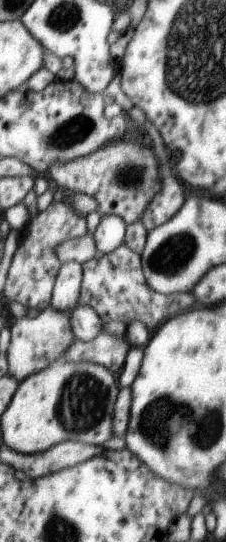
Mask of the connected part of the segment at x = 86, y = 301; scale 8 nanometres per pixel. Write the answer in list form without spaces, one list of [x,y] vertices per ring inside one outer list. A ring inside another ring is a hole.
[[[122,243],[106,255],[98,254],[90,261],[81,263],[80,291],[74,307],[88,305],[100,311],[100,319],[103,319],[104,323],[120,321],[127,326],[133,321],[140,321],[145,324],[150,335],[156,329],[156,323],[160,325],[162,319],[184,313],[192,303],[194,303],[192,293],[179,292],[166,295],[152,291],[144,279],[140,255],[130,251]]]

